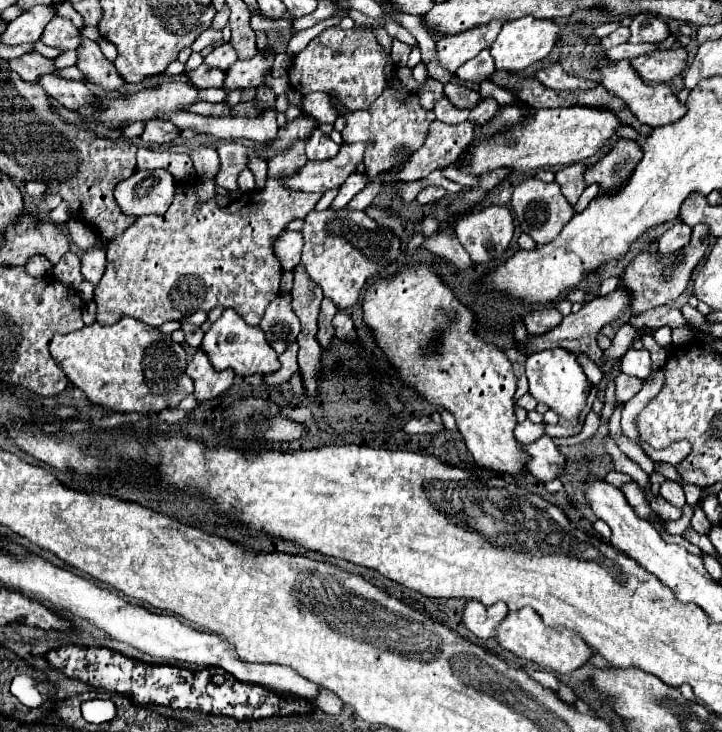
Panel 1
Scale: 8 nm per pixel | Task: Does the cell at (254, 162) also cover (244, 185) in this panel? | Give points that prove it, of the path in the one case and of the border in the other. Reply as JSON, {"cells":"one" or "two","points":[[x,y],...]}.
{"cells":"two","points":[[247,168],[249,168],[253,172],[253,175],[255,176],[256,186],[258,188]]}

